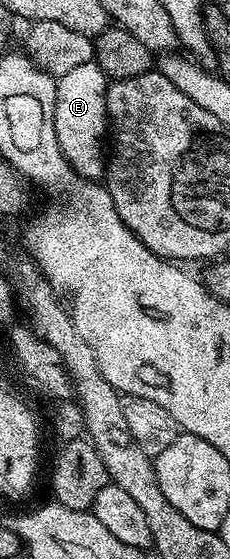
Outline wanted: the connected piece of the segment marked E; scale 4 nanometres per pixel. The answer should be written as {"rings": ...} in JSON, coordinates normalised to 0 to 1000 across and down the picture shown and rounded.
{"rings":[[[396,109],[248,136],[235,229],[261,267],[304,290],[304,301],[378,324],[426,324],[457,315],[452,250],[470,242],[461,209],[461,159],[470,143],[422,113]]]}

